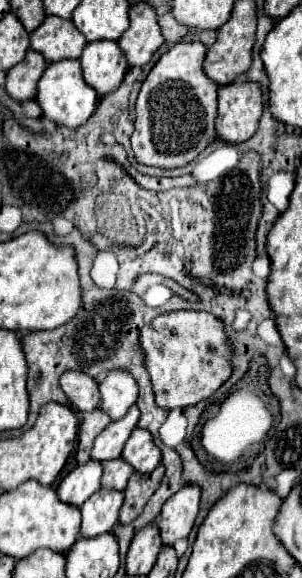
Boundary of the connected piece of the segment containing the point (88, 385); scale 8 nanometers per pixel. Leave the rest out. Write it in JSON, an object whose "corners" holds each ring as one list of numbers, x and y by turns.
{"corners":[[64,372,60,376,60,386,70,402,80,412,90,412,96,410,100,404,100,392,98,392,98,382,90,378,84,372]]}

